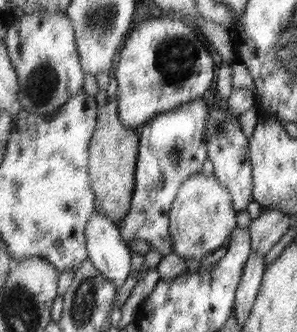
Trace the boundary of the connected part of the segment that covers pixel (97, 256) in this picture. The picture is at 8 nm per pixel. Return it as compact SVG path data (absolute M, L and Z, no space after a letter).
M97 212L87 226L87 250L96 269L120 290L132 274L132 254L118 223Z

